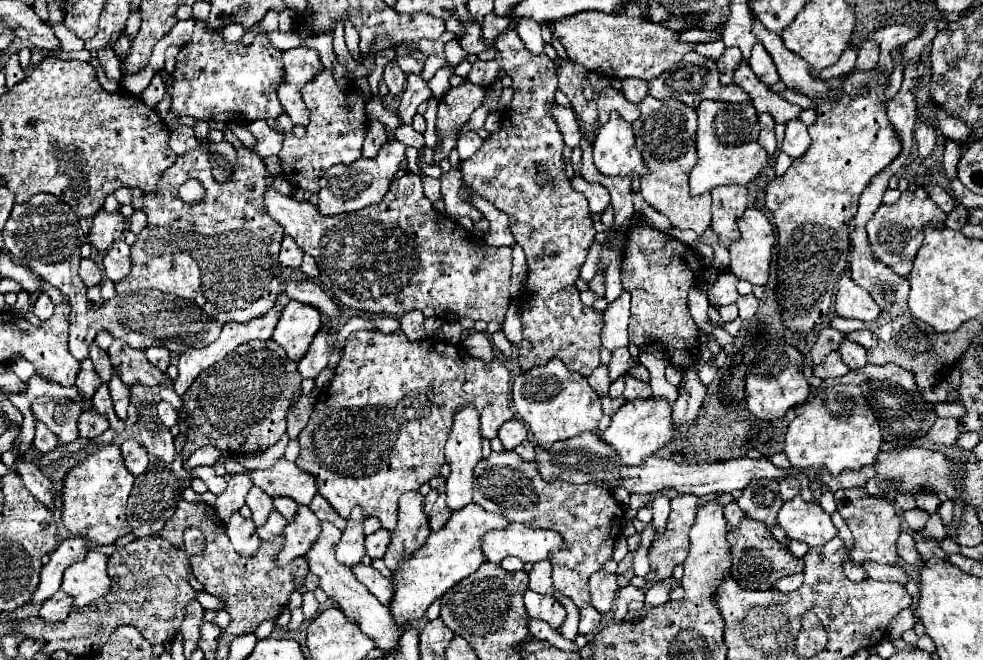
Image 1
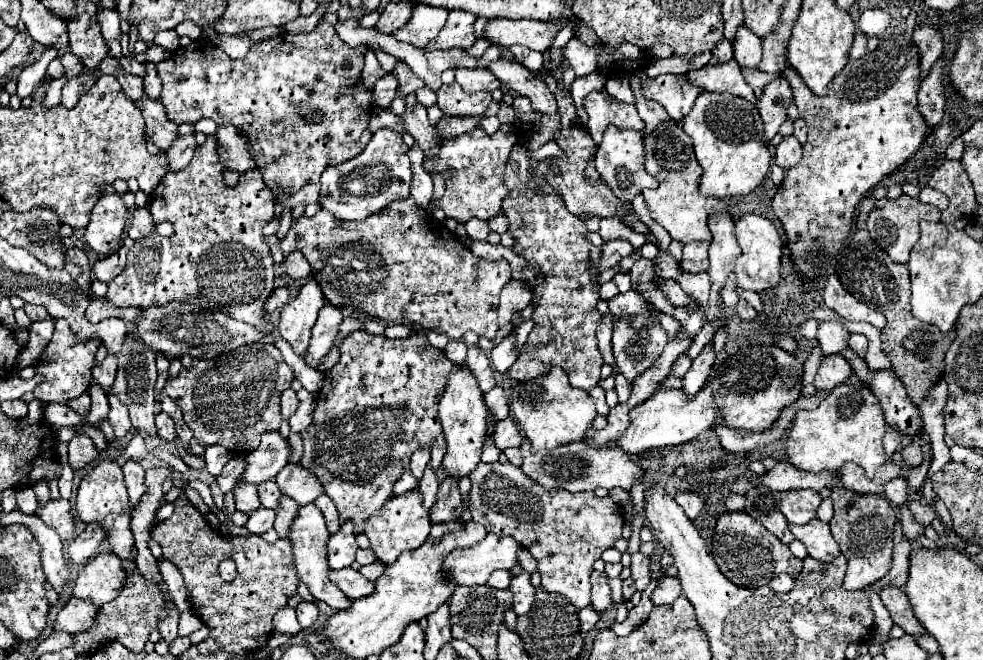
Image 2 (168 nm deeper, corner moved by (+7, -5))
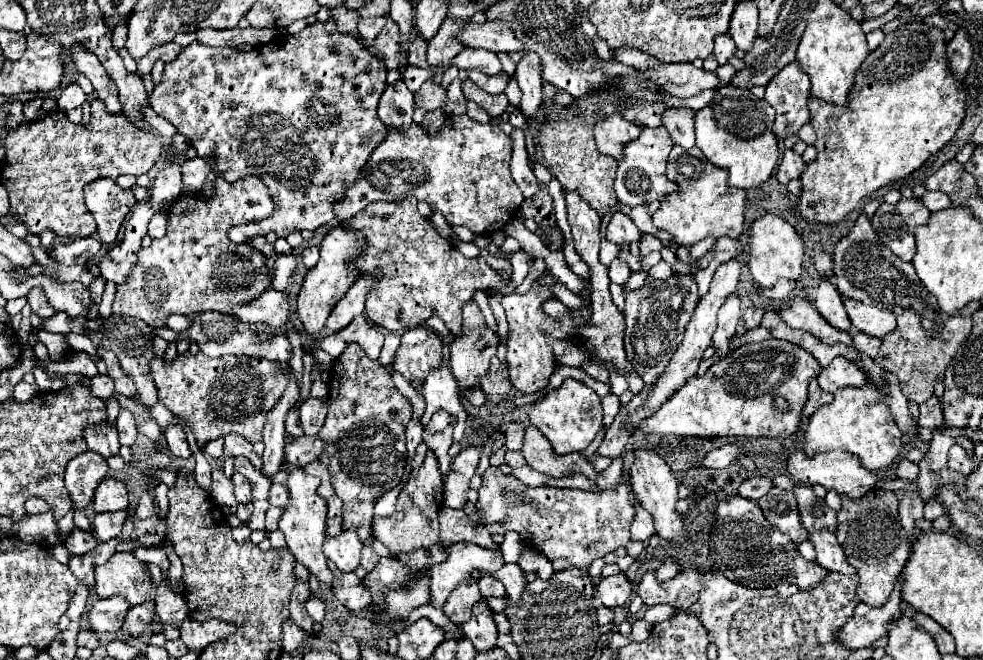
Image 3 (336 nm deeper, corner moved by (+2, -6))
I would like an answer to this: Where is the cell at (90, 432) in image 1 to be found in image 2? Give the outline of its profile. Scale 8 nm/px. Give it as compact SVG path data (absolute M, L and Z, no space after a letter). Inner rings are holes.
M86 434L76 436L68 446L68 464L72 470L86 468L90 462L98 458L98 450L94 448L92 440Z

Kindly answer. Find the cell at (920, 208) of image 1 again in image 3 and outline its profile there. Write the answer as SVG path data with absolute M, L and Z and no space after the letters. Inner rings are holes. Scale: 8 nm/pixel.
M901 199L897 205L881 203L877 213L871 219L871 225L879 233L879 239L903 261L911 261L915 255L913 231L917 225L923 225L929 217L929 211L921 199Z

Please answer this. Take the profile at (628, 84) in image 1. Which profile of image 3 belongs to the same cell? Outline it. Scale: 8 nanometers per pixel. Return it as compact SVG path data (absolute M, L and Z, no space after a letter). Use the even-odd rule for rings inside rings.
M673 107L663 111L663 125L665 129L669 129L669 135L673 139L673 143L689 149L695 147L695 133L693 133L693 117L695 111L687 109L687 107Z

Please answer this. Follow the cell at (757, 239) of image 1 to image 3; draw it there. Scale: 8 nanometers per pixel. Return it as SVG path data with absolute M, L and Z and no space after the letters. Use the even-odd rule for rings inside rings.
M763 215L751 225L747 267L761 287L773 287L779 279L797 279L801 275L801 259L803 241L793 225L789 225L785 219L777 215Z

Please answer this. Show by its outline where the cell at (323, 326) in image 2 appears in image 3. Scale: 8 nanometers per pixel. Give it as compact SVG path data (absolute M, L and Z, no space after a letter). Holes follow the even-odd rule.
M373 273L373 275L369 275L369 277L359 277L359 279L349 287L349 291L345 293L345 297L333 307L333 311L331 311L329 319L327 319L327 325L325 325L327 329L339 331L339 329L347 327L357 313L363 313L365 295L373 289L373 285L375 285L375 275L377 275L377 273Z

